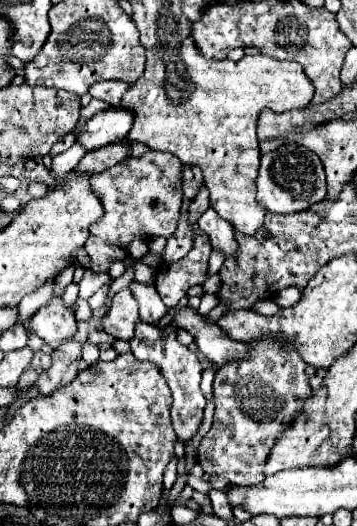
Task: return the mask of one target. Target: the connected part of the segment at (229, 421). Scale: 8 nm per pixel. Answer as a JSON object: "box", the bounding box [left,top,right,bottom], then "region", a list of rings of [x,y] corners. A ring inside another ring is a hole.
{"box":[197,340,313,486],"region":[[[257,340],[249,342],[249,358],[217,370],[213,380],[213,424],[203,436],[197,456],[205,474],[219,474],[241,486],[265,480],[263,464],[277,436],[293,424],[293,416],[301,412],[301,404],[313,394],[305,368],[307,364],[287,342]]]}

